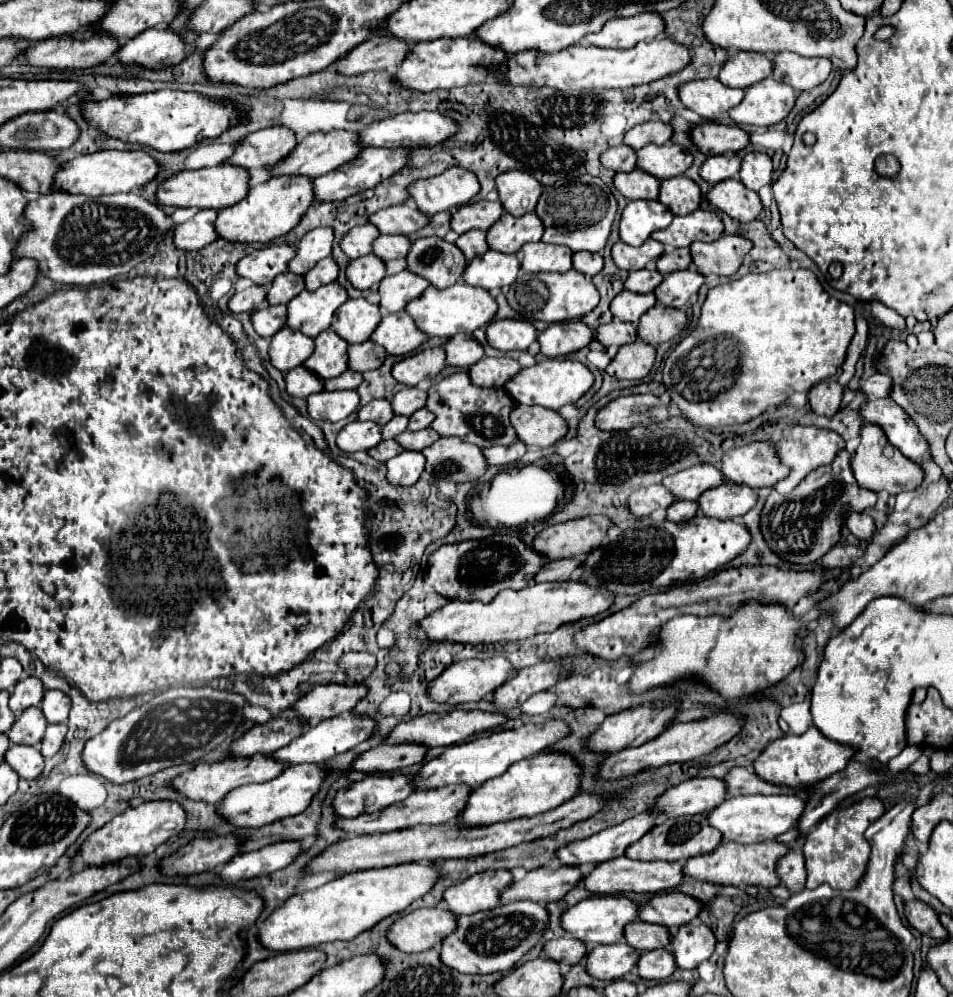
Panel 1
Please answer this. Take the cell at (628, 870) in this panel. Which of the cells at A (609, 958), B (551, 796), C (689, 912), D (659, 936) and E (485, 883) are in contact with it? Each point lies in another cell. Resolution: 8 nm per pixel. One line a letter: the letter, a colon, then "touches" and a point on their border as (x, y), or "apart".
A: apart
B: apart
C: touches (663, 891)
D: apart
E: apart

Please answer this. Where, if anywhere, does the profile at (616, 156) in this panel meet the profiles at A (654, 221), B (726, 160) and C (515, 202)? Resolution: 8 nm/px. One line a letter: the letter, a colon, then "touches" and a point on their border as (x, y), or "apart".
A: apart
B: apart
C: apart

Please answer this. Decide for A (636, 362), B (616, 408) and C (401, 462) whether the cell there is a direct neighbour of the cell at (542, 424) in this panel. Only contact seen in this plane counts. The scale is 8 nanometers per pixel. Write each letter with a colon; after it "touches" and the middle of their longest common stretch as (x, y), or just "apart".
A: apart
B: apart
C: apart

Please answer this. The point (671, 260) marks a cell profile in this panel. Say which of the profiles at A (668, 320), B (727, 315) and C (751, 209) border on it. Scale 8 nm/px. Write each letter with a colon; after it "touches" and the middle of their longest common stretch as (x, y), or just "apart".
A: apart
B: apart
C: apart

